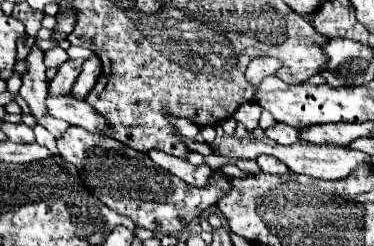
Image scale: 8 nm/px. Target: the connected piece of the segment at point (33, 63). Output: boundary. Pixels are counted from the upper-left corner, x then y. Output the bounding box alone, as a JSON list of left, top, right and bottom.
[20,44,48,120]

